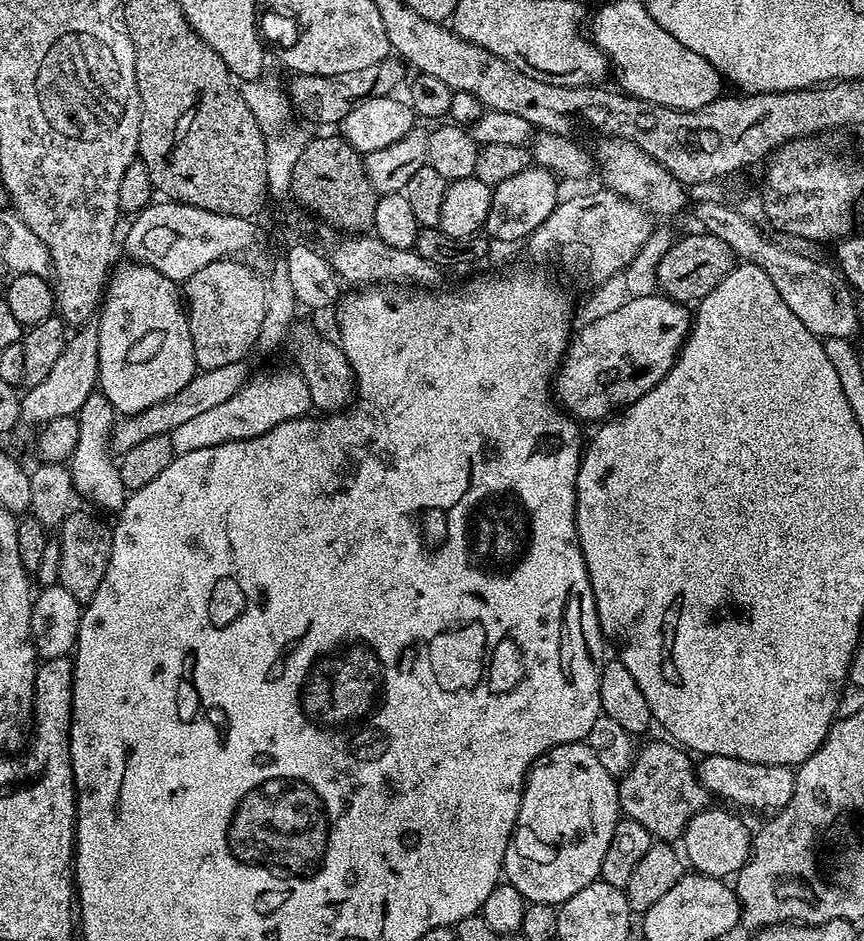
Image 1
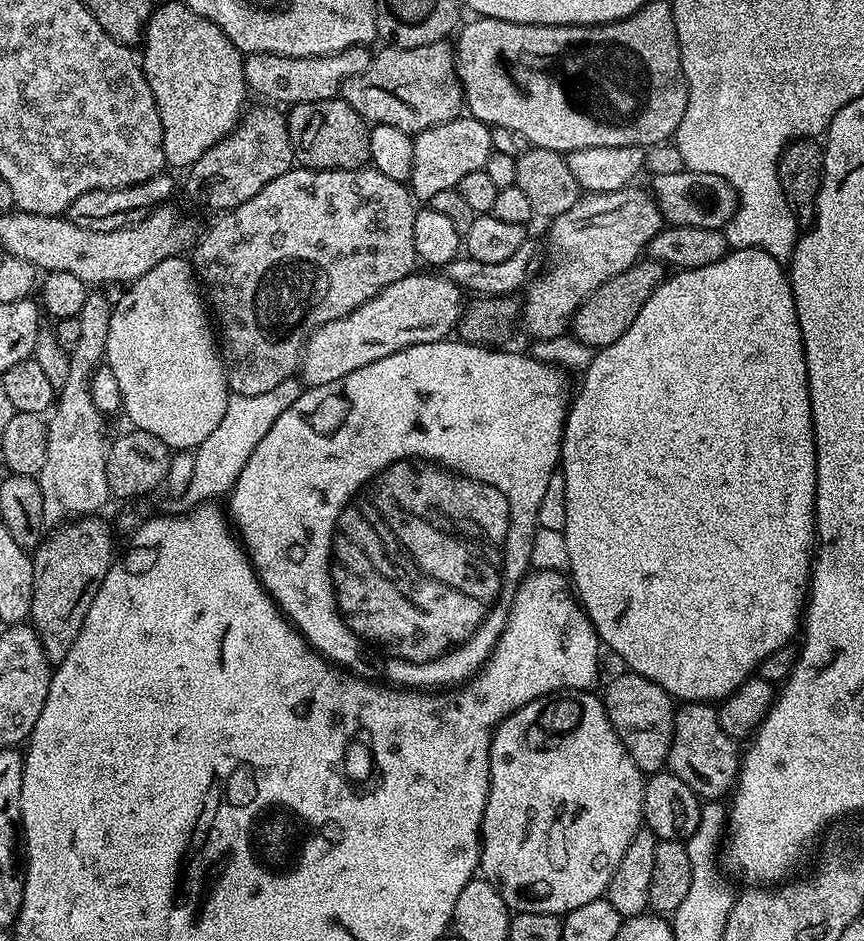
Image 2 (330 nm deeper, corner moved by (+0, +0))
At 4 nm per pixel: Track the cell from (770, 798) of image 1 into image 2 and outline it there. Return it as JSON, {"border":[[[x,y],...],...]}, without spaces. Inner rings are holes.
{"border":[[[684,702],[676,708],[674,734],[666,768],[673,776],[686,782],[697,797],[705,801],[720,800],[723,792],[727,793],[736,783],[740,757],[737,741],[731,740],[722,730],[716,717],[716,708],[711,703]]]}

